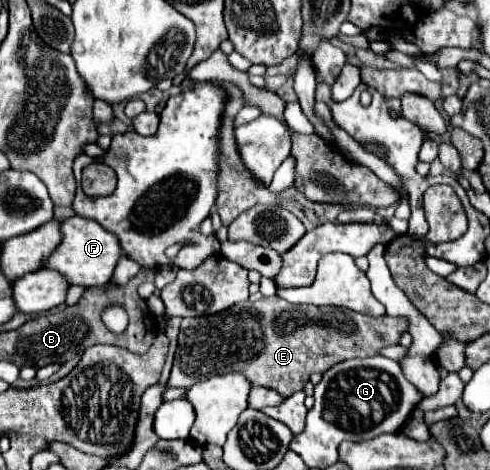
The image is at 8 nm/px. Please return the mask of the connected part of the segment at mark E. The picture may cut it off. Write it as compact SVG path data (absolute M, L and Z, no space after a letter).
M261 298L259 302L239 302L219 314L201 316L201 318L183 318L179 332L179 346L175 352L173 370L169 376L169 388L191 388L197 380L215 374L241 372L253 386L265 386L277 390L283 398L291 396L309 382L313 372L325 372L331 366L349 360L349 358L365 358L379 354L381 348L399 344L403 332L407 332L409 322L393 316L365 316L353 310L341 310L335 306L295 306L285 302L283 298Z

